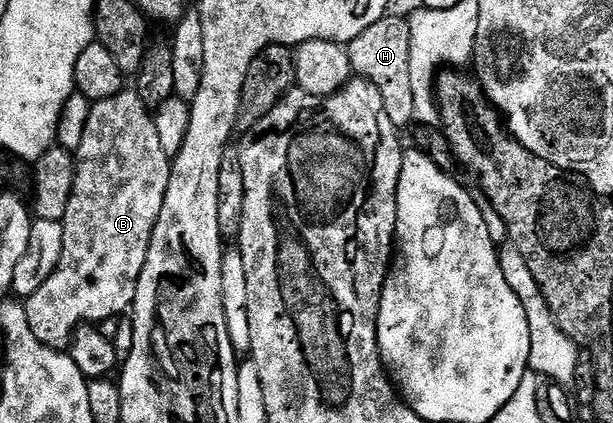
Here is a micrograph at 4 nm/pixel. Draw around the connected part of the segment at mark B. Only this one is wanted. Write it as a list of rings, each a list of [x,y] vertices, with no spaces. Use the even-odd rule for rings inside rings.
[[[125,90],[110,100],[97,100],[91,105],[88,125],[85,128],[84,141],[80,148],[74,152],[74,159],[76,161],[76,182],[72,191],[72,197],[70,198],[70,206],[66,210],[62,221],[65,232],[62,259],[58,269],[51,274],[45,284],[33,296],[27,297],[26,300],[28,317],[30,318],[30,330],[34,330],[34,334],[38,334],[38,338],[46,346],[61,350],[69,347],[77,328],[95,325],[97,322],[100,322],[96,320],[108,320],[111,316],[122,315],[123,312],[125,315],[131,309],[133,302],[136,300],[140,275],[146,266],[146,254],[150,250],[154,226],[162,214],[166,190],[170,186],[170,178],[172,177],[172,160],[166,154],[166,150],[162,150],[162,138],[158,138],[156,117],[150,111],[148,105],[145,104],[140,93],[135,90]]]

